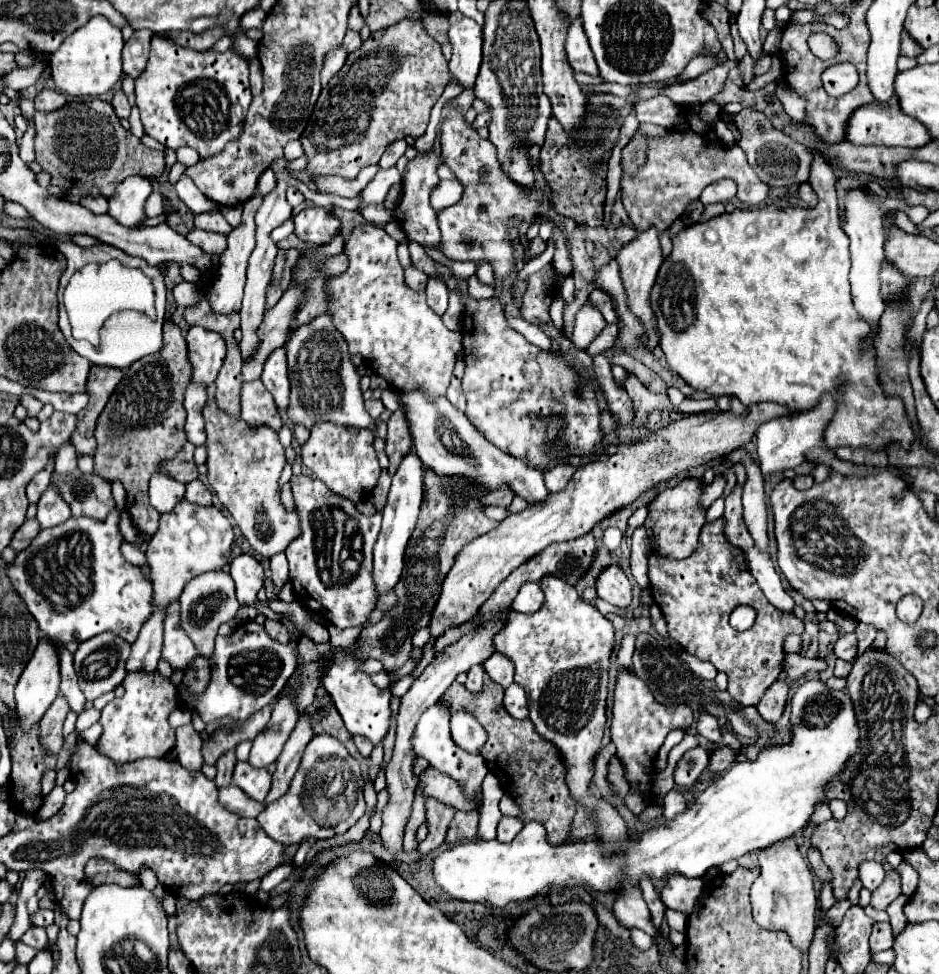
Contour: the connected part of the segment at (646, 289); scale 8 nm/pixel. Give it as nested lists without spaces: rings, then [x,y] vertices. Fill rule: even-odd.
[[[649,228],[645,232],[639,232],[637,238],[623,246],[617,254],[617,264],[619,264],[619,274],[621,274],[621,282],[623,282],[623,290],[627,294],[627,306],[631,310],[631,314],[643,324],[643,330],[645,330],[645,336],[647,336],[647,342],[645,342],[645,350],[647,352],[653,352],[657,346],[659,346],[659,332],[657,332],[657,320],[655,320],[655,314],[653,314],[653,308],[651,308],[651,300],[649,300],[649,294],[651,294],[651,288],[655,284],[655,278],[657,278],[657,270],[661,266],[661,244],[659,244],[659,236],[657,236],[657,230],[655,228]]]

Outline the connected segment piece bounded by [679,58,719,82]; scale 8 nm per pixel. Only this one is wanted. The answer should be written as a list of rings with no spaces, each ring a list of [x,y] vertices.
[[[693,58],[693,60],[685,66],[685,72],[679,74],[679,82],[687,82],[687,80],[703,74],[703,72],[709,70],[709,68],[715,68],[717,64],[719,64],[719,58],[707,58],[707,60],[703,60],[703,58]]]

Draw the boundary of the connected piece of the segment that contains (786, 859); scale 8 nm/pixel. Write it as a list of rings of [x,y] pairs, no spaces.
[[[795,836],[791,840],[781,840],[771,848],[759,852],[761,874],[751,886],[751,906],[753,918],[759,926],[767,930],[785,930],[791,936],[791,942],[805,952],[811,946],[815,932],[815,912],[817,912],[817,894],[813,886],[813,874],[799,850]]]

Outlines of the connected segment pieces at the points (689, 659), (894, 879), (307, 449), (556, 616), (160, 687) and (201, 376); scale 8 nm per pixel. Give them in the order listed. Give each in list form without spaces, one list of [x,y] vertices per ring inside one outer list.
[[[681,650],[681,658],[685,660],[687,666],[691,666],[691,670],[693,670],[699,678],[703,678],[703,680],[713,680],[713,678],[717,676],[717,670],[715,670],[715,666],[713,666],[711,662],[703,662],[703,660],[687,654],[685,650]]]
[[[891,870],[885,874],[883,883],[871,893],[870,906],[887,908],[901,894],[901,878],[898,872]]]
[[[317,422],[311,428],[311,438],[301,448],[301,460],[303,464],[321,480],[325,486],[357,504],[359,500],[367,498],[381,474],[381,466],[377,462],[377,454],[373,448],[375,434],[371,430],[361,428],[345,428],[329,422]]]
[[[555,576],[541,580],[545,604],[535,614],[511,612],[505,628],[495,638],[495,650],[509,656],[515,664],[515,682],[525,688],[529,698],[529,718],[535,730],[553,742],[567,766],[567,784],[573,798],[587,806],[597,818],[597,838],[605,846],[627,842],[625,820],[601,798],[589,796],[593,758],[601,748],[607,722],[609,660],[615,648],[615,628],[593,604],[581,600],[577,590]]]
[[[129,672],[123,680],[125,696],[111,700],[101,712],[103,736],[97,750],[117,764],[135,762],[141,758],[163,758],[175,746],[175,730],[169,726],[167,716],[179,706],[177,688],[159,672]]]
[[[191,326],[187,332],[187,348],[193,364],[193,380],[211,384],[225,360],[225,340],[213,330]]]

